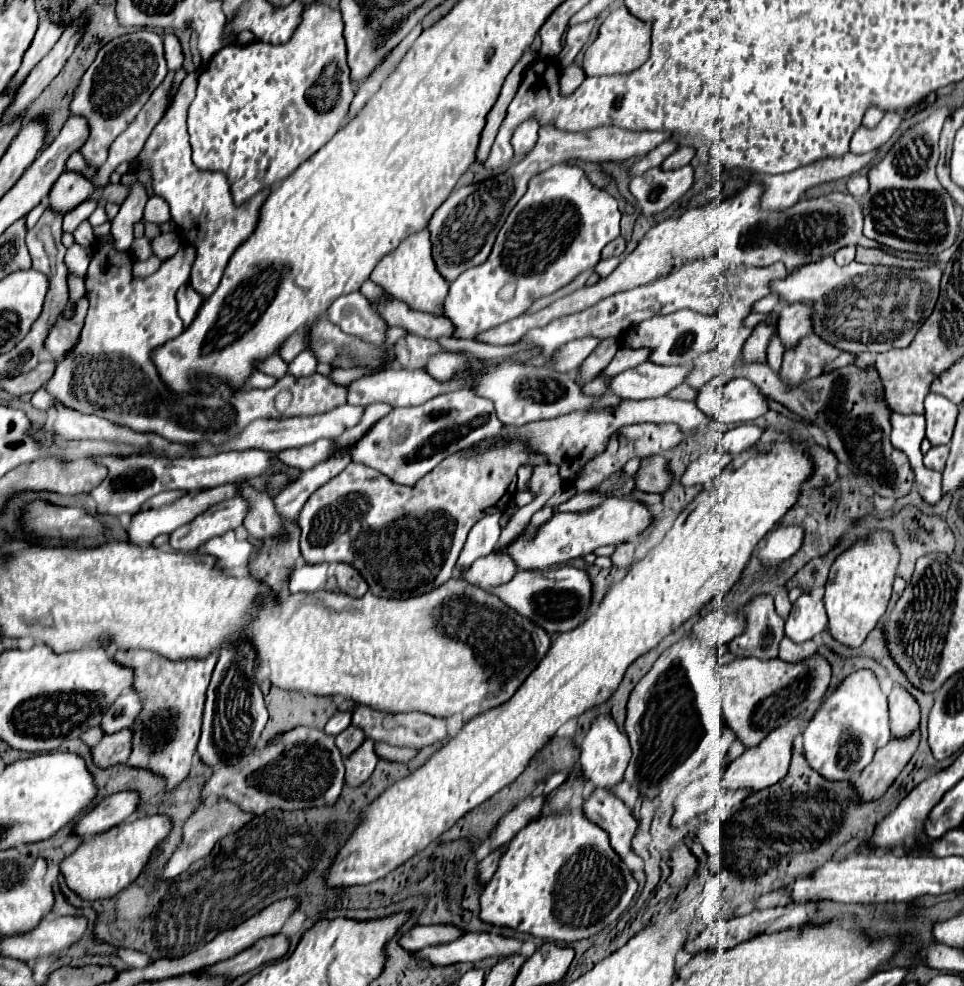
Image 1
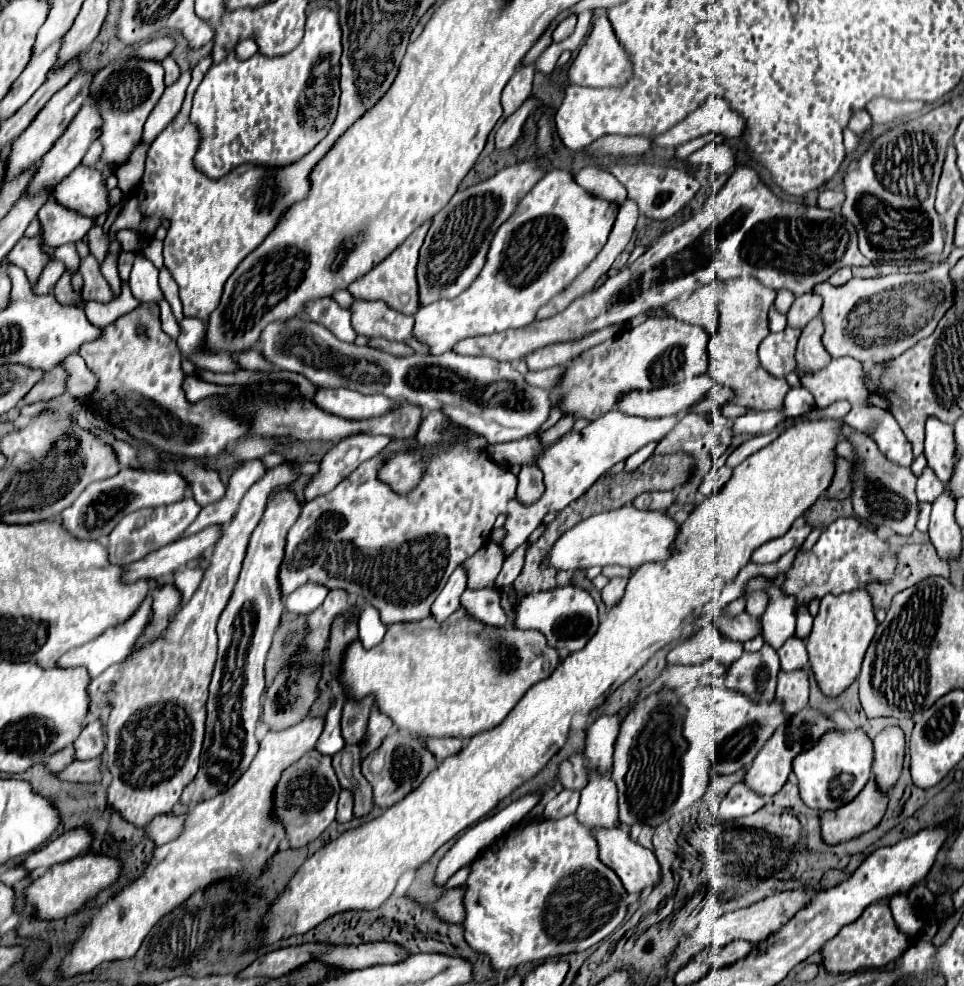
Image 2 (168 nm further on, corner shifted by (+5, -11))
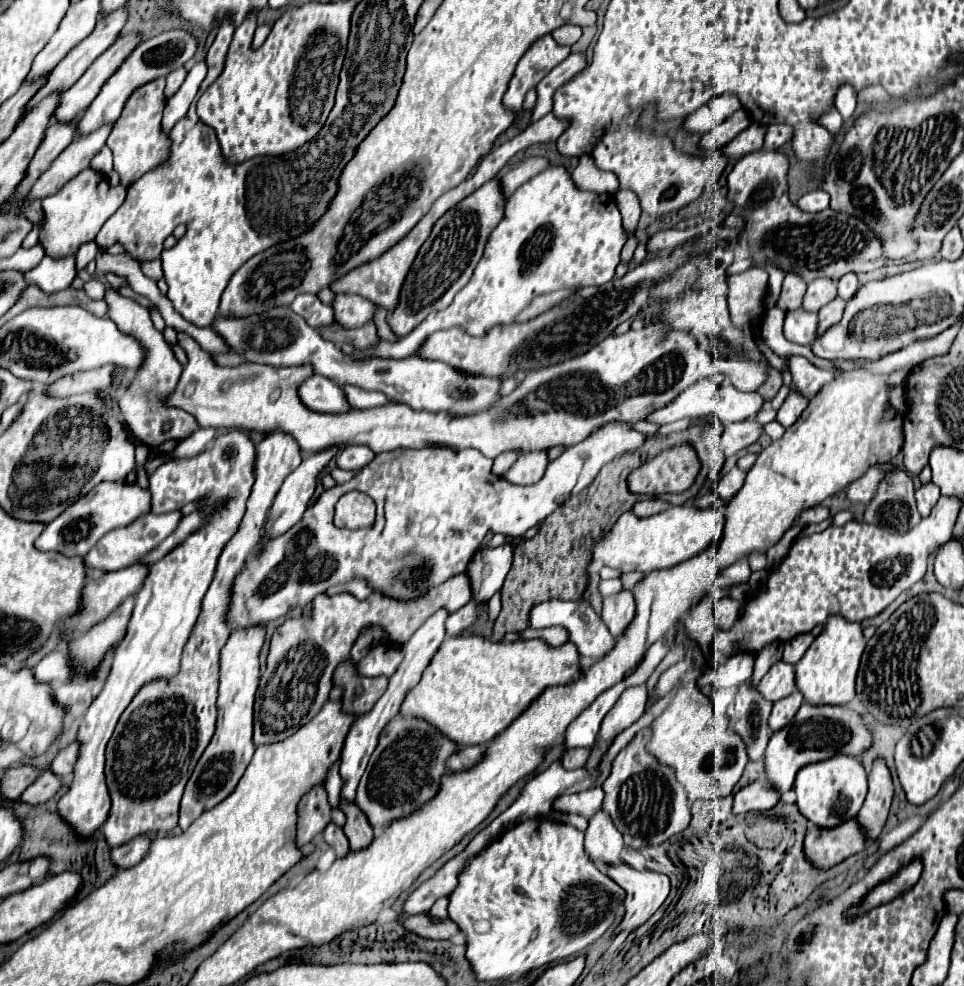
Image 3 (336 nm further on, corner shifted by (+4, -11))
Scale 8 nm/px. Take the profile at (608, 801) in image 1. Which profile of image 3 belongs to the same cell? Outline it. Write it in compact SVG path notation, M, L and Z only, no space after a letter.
M615 862L603 866L603 872L611 876L621 888L625 888L625 918L615 932L635 930L665 902L669 894L669 876L653 870L639 870L627 862Z

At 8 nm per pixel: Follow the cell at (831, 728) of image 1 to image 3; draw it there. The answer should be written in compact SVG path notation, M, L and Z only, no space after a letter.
M837 754L821 762L803 766L795 778L797 806L805 818L817 826L837 826L853 816L857 816L865 794L867 794L867 772L861 758Z

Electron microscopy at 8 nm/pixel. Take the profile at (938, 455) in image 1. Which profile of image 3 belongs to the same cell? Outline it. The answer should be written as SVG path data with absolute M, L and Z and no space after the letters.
M927 482L923 484L917 492L915 492L915 498L917 498L917 510L921 516L927 516L931 512L931 508L937 504L939 500L939 488L933 484L933 482Z

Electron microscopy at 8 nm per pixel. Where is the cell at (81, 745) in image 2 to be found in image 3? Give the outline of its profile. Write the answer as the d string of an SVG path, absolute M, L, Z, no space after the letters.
M75 740L75 742L71 742L65 750L61 750L57 756L55 756L55 760L51 762L51 770L57 774L57 776L61 776L61 778L67 778L69 774L73 774L73 766L75 766L75 762L77 762L77 758L79 758L79 748L81 748L81 744Z

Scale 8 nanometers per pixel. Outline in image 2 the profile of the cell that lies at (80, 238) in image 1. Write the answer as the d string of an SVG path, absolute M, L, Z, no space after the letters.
M66 272L60 280L58 280L58 284L56 284L56 288L54 288L54 296L56 296L56 300L58 302L62 302L62 304L76 304L76 300L80 300L80 292L74 292L72 290L72 286L70 286L70 272Z

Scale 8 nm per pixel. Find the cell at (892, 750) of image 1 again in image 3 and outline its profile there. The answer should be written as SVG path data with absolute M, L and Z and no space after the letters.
M851 818L835 828L819 828L809 824L805 836L805 854L817 868L831 868L851 854L861 852L865 846L865 828L857 818Z

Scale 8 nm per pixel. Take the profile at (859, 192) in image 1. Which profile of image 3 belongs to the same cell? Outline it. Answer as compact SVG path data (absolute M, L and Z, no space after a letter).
M813 190L813 192L807 192L799 198L797 206L805 212L821 212L825 208L829 208L829 194L823 192L823 190Z

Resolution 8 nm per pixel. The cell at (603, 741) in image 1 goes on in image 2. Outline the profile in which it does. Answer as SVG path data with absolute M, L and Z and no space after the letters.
M590 772L588 786L582 790L576 818L590 830L616 828L620 824L618 804L616 804L616 786L610 780L610 772L604 776Z

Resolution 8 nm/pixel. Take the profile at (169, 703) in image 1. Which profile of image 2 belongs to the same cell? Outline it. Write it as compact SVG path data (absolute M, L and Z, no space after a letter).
M292 464L268 468L240 500L236 516L224 526L224 536L220 536L220 544L212 550L198 590L176 614L164 636L136 650L124 662L110 666L88 684L90 710L104 710L106 704L112 704L108 714L108 746L104 750L106 768L112 774L108 806L134 826L146 826L154 816L168 814L198 772L208 684L217 660L216 624L232 596L250 534L264 514L268 496L278 486L290 484L296 478L298 474Z

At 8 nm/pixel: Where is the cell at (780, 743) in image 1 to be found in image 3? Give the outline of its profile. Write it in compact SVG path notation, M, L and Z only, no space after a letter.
M803 702L795 718L781 730L773 732L765 750L765 780L777 790L787 792L793 786L795 774L801 766L825 760L833 754L851 754L859 756L871 746L871 732L861 722L859 714L847 706L829 706L829 704L809 704Z

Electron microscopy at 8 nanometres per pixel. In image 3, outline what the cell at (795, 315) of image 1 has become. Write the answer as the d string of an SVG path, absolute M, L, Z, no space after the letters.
M813 280L813 284L807 286L801 306L807 312L819 312L835 296L837 296L837 288L835 288L833 280Z

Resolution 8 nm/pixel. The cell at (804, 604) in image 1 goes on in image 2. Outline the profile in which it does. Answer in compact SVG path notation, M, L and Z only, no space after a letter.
M792 636L780 650L780 668L782 672L794 672L796 668L806 668L808 654L806 654L806 642Z

